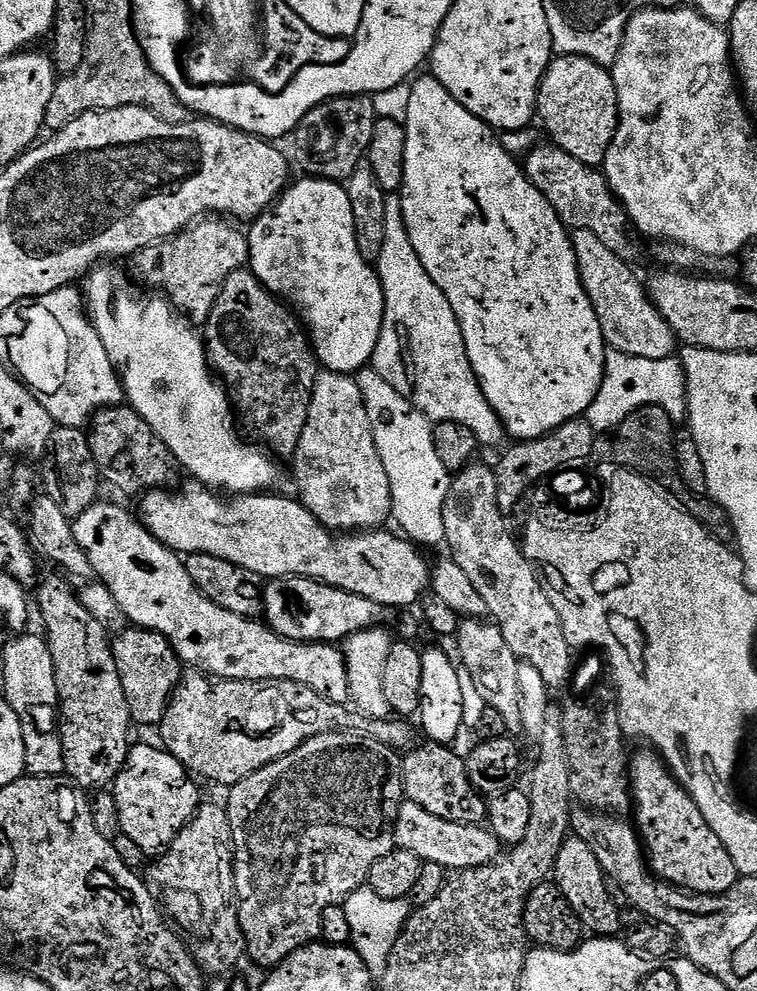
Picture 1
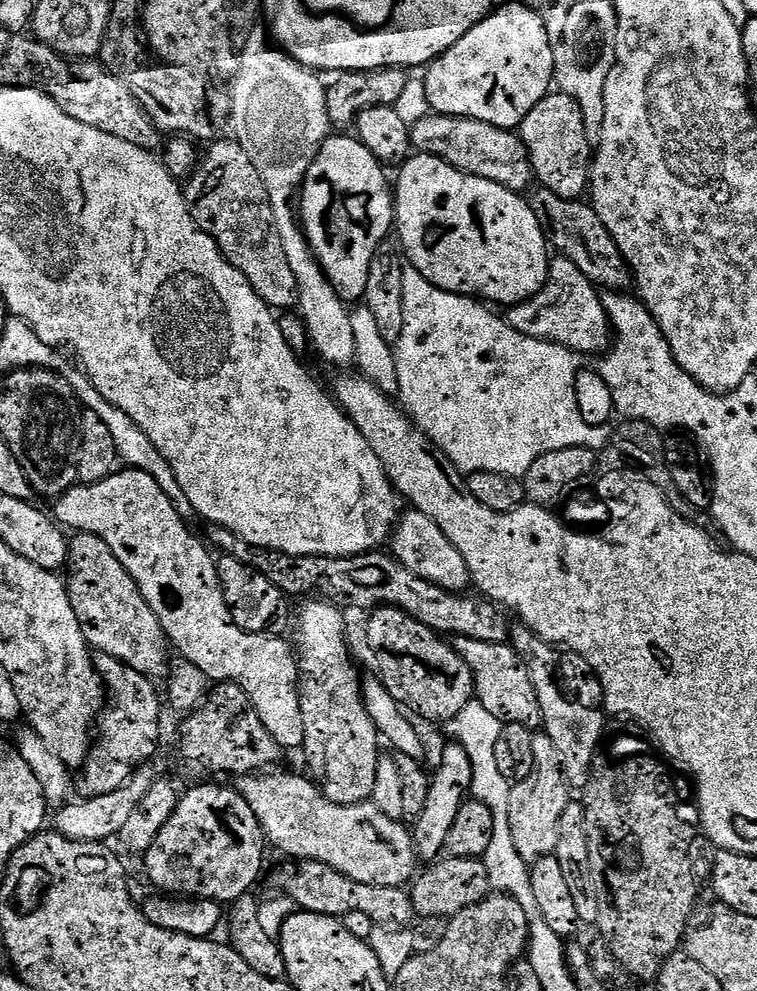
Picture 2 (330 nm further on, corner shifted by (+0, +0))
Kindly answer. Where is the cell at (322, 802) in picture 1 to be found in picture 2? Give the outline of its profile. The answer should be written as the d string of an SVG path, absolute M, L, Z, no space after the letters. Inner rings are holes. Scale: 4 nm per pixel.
M308 598L301 604L304 605L296 616L294 651L298 657L298 687L304 727L302 755L312 771L308 771L311 779L319 785L325 798L332 803L363 804L372 799L374 774L378 770L378 762L382 755L382 740L364 705L360 689L362 676L356 673L356 664L348 653L348 640L344 637L345 613L335 603L324 598Z

